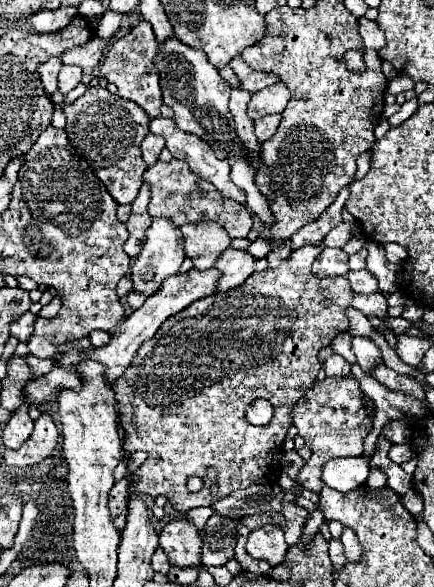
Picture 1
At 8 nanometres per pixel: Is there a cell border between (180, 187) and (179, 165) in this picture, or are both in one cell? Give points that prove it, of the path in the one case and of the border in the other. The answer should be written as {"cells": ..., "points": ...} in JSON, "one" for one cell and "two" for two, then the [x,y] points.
{"cells":"one","points":[[181,187],[185,166]]}

